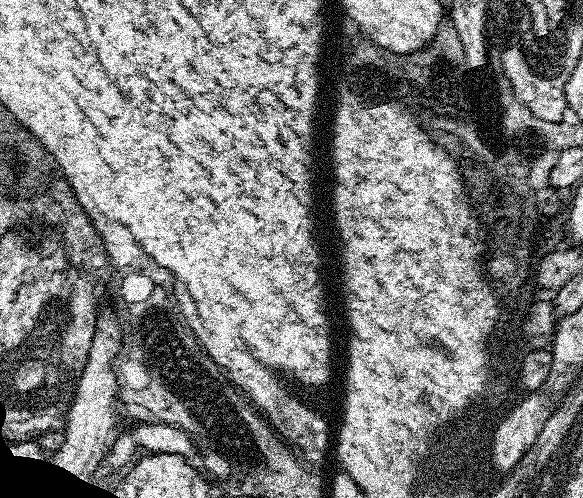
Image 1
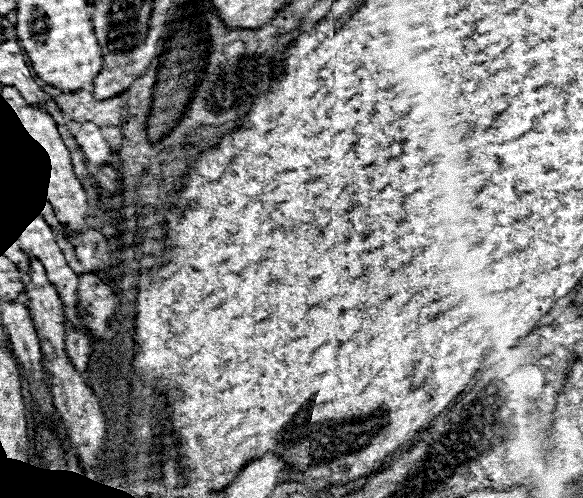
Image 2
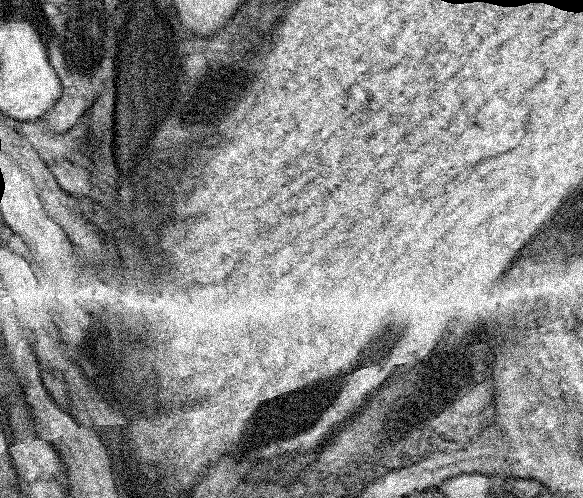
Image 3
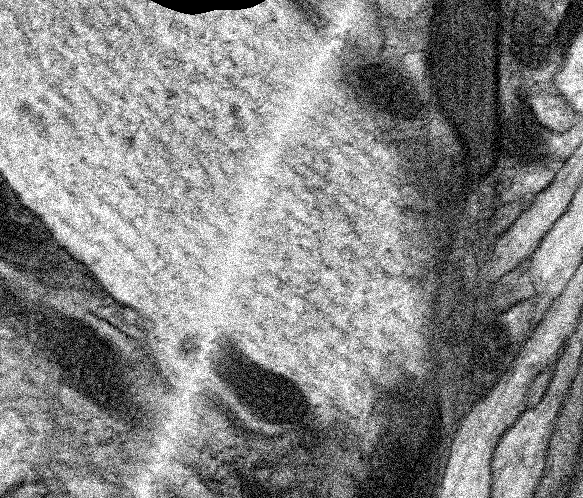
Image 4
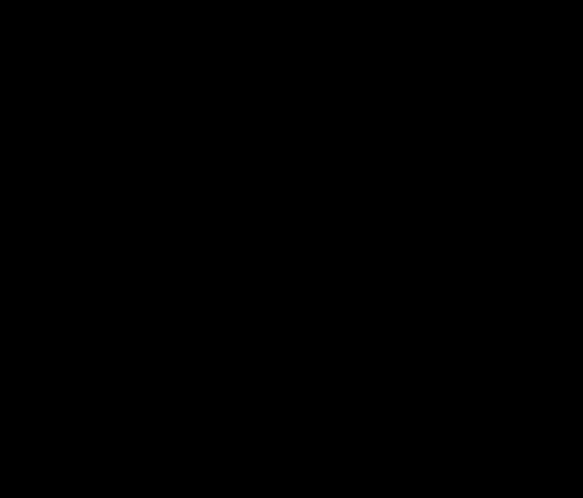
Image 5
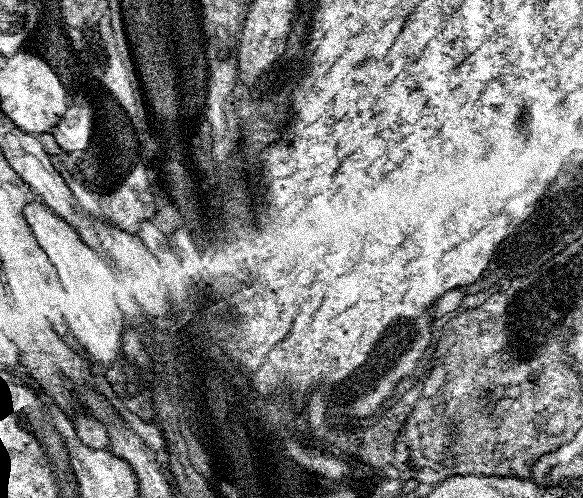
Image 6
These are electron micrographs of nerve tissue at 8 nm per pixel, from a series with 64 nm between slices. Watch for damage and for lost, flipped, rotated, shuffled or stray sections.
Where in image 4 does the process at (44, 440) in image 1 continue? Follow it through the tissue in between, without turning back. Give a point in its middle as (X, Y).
(33, 493)

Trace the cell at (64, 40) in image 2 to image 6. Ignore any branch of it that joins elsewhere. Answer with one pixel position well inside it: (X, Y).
(30, 95)

